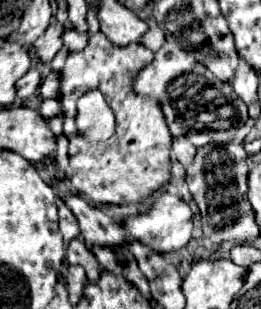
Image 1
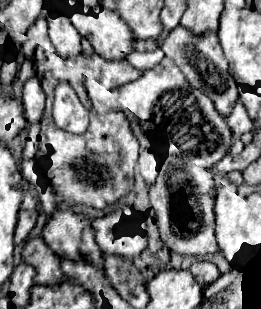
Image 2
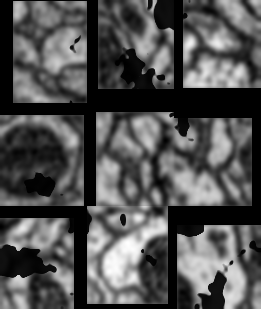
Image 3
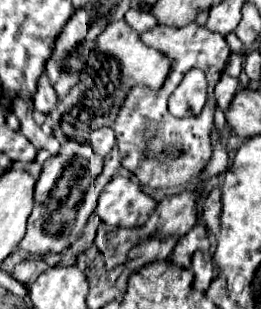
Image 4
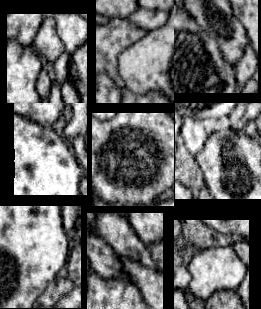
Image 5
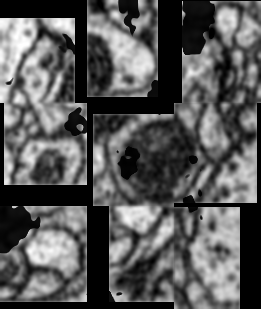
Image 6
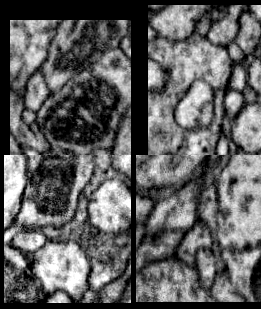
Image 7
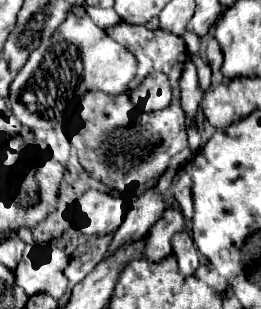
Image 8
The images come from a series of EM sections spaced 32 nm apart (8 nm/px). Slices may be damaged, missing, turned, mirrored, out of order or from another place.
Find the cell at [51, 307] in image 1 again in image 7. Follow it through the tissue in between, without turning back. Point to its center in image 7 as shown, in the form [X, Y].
[223, 291]

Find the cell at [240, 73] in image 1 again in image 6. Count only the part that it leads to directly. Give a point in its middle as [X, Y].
[20, 102]

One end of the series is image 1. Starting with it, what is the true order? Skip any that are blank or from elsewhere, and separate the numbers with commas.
1, 7, 4, 2, 8, 5, 3, 6

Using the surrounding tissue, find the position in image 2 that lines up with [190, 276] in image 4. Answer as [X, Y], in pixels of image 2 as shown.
[30, 291]

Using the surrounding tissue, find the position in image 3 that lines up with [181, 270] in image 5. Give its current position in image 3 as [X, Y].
[32, 50]

